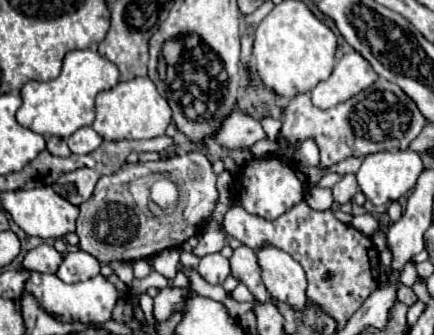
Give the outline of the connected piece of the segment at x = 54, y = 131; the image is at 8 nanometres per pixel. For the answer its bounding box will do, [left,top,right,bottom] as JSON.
[16,49,120,139]

